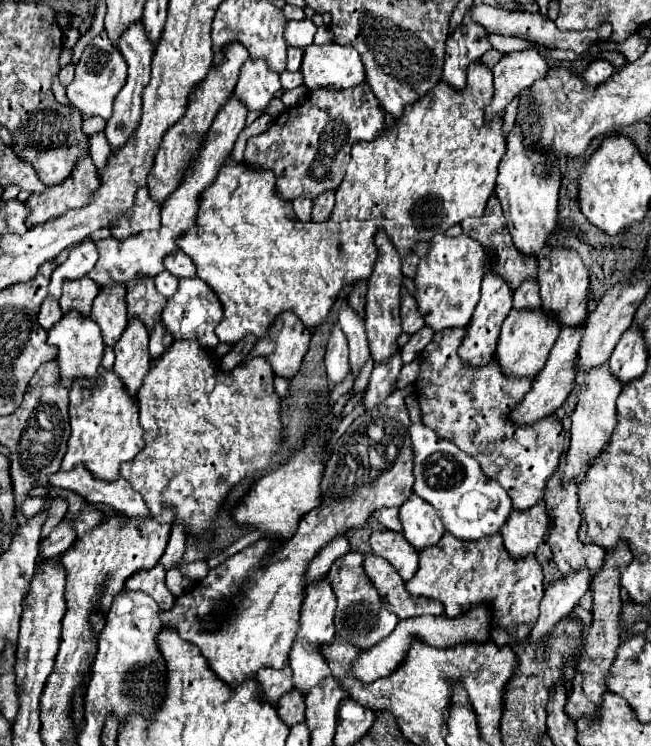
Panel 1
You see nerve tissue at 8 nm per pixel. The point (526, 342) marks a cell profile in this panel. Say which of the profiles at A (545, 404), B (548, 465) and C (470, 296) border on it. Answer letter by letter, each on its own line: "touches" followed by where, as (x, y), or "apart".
A: touches (548, 356)
B: touches (503, 374)
C: apart

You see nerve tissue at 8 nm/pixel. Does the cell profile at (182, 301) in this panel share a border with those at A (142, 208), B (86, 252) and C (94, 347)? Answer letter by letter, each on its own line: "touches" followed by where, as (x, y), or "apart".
A: apart
B: apart
C: apart

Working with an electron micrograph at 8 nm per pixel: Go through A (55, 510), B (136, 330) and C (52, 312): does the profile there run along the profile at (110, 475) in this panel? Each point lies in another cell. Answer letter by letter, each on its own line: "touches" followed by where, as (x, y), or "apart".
A: apart
B: touches (123, 387)
C: apart

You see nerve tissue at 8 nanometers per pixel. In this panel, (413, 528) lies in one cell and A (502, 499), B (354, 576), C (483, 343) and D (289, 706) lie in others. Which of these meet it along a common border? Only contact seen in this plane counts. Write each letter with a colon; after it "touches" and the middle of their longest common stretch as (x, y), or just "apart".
A: touches (432, 507)
B: apart
C: apart
D: apart

